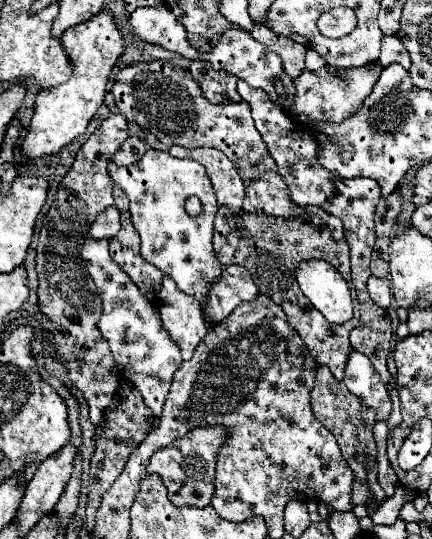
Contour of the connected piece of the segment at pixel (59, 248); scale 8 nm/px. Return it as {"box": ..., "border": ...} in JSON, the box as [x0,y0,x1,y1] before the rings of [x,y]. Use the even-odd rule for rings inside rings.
{"box":[36,114,128,424],"border":[[[112,114],[100,128],[82,144],[76,160],[68,174],[64,176],[52,214],[42,220],[40,240],[36,248],[36,270],[40,278],[38,298],[40,310],[54,324],[54,346],[58,350],[58,360],[70,370],[68,378],[74,382],[88,400],[90,420],[98,424],[106,404],[112,400],[112,386],[118,386],[116,364],[110,354],[106,340],[98,330],[98,320],[102,316],[102,300],[98,290],[86,270],[82,270],[80,250],[90,234],[90,224],[98,212],[114,204],[112,200],[112,178],[108,176],[108,164],[116,150],[128,138],[128,122],[122,114]]]}

